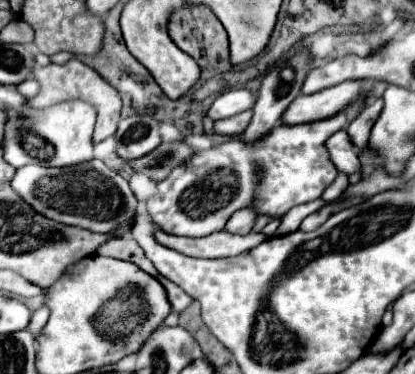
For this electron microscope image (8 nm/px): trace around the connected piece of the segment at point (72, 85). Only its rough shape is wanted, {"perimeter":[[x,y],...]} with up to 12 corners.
{"perimeter":[[79,59],[33,67],[31,109],[87,101],[93,143],[117,131],[121,99]]}

